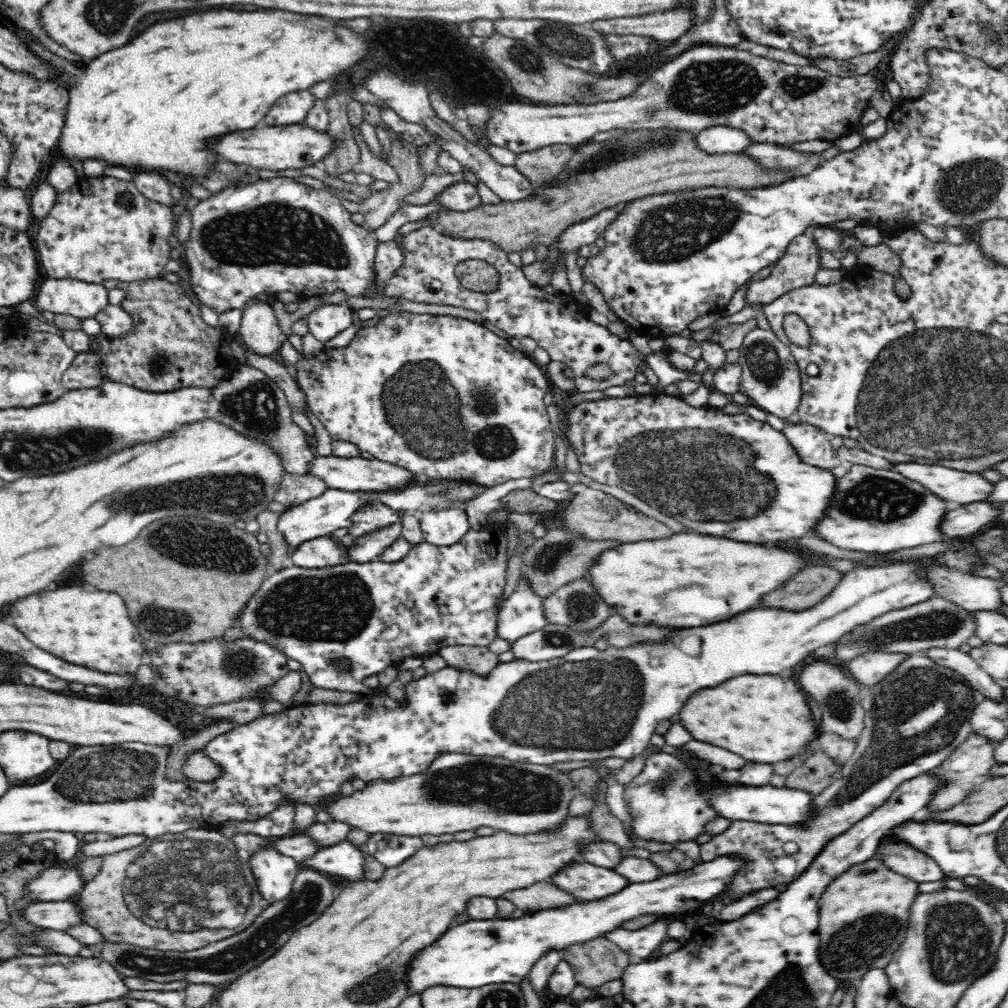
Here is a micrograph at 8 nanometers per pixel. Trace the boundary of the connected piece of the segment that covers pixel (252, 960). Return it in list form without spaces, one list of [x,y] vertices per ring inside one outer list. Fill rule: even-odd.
[[[300,867],[291,890],[286,898],[269,903],[246,929],[230,938],[204,945],[202,948],[188,952],[163,951],[102,939],[101,943],[97,944],[98,958],[109,964],[122,977],[144,978],[160,984],[179,980],[179,982],[187,982],[188,985],[209,984],[217,987],[218,990],[224,989],[242,974],[258,968],[260,963],[272,958],[294,932],[314,924],[324,910],[334,902],[337,886],[333,878],[322,871],[312,867]]]

